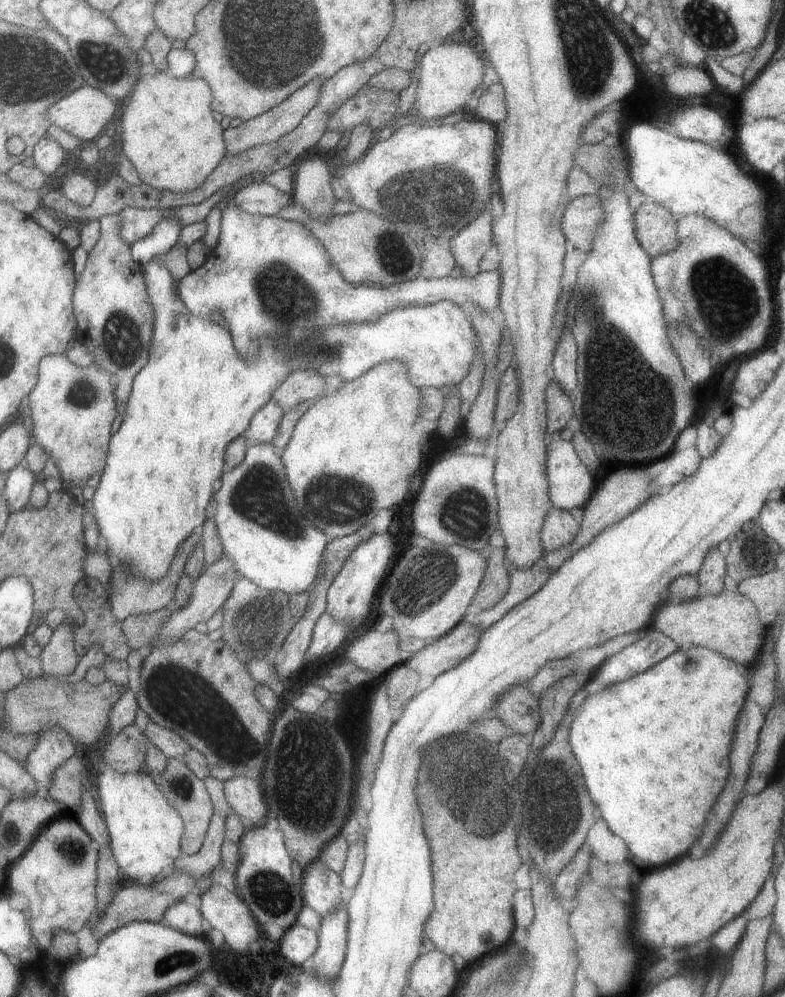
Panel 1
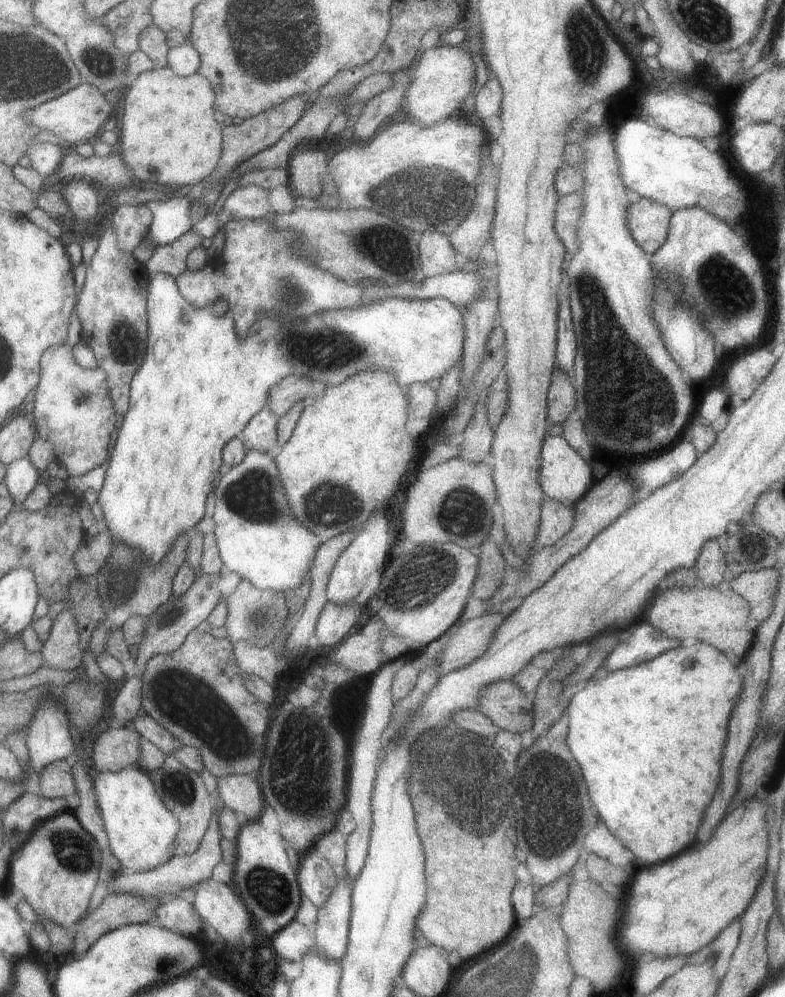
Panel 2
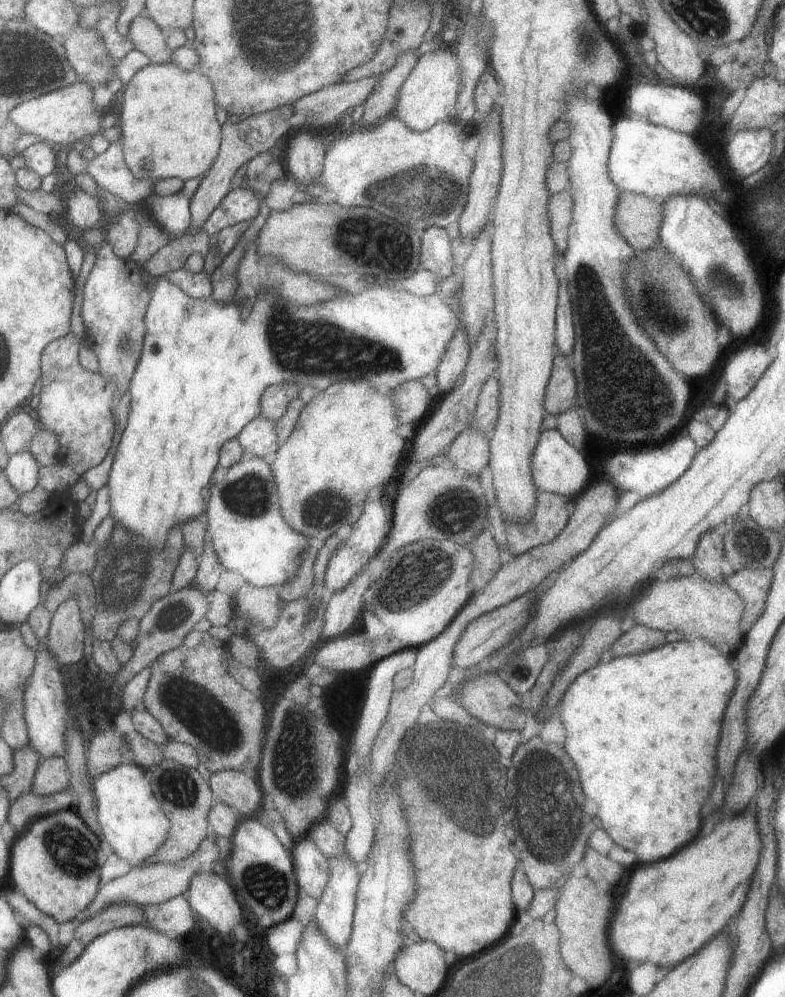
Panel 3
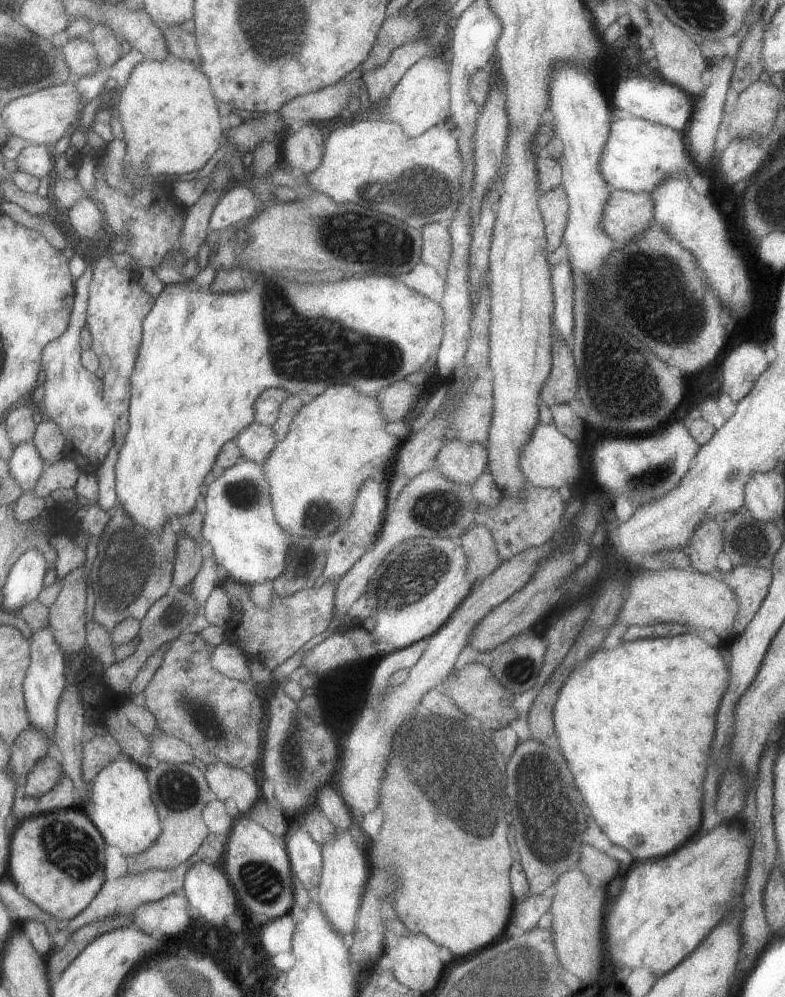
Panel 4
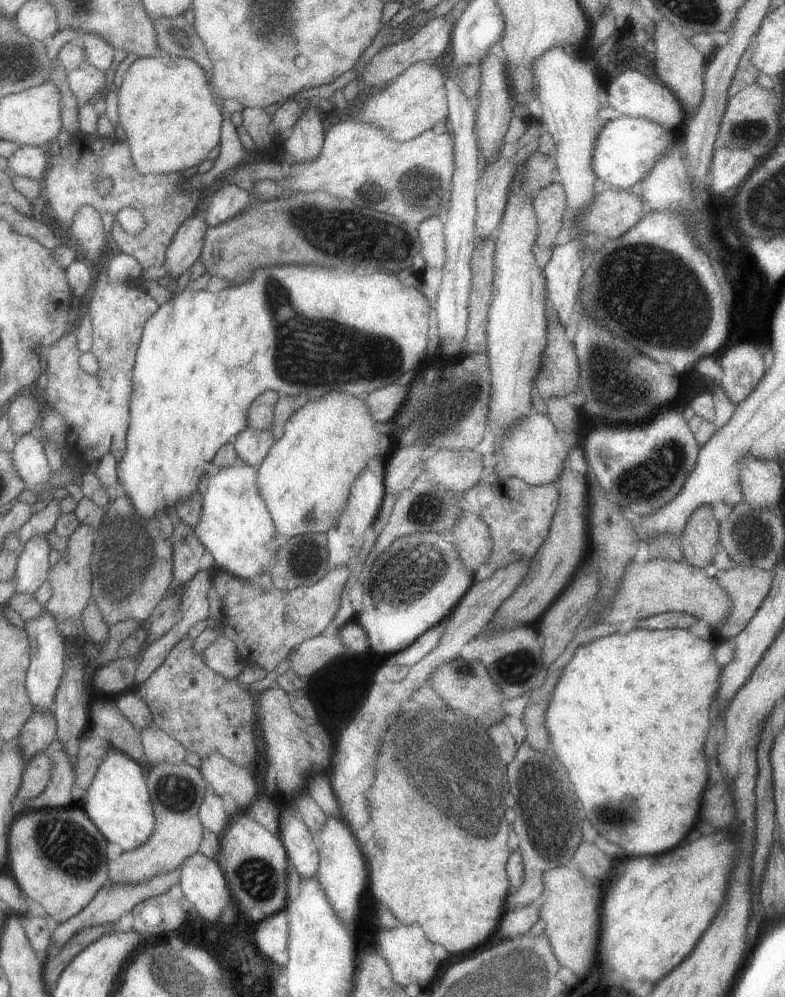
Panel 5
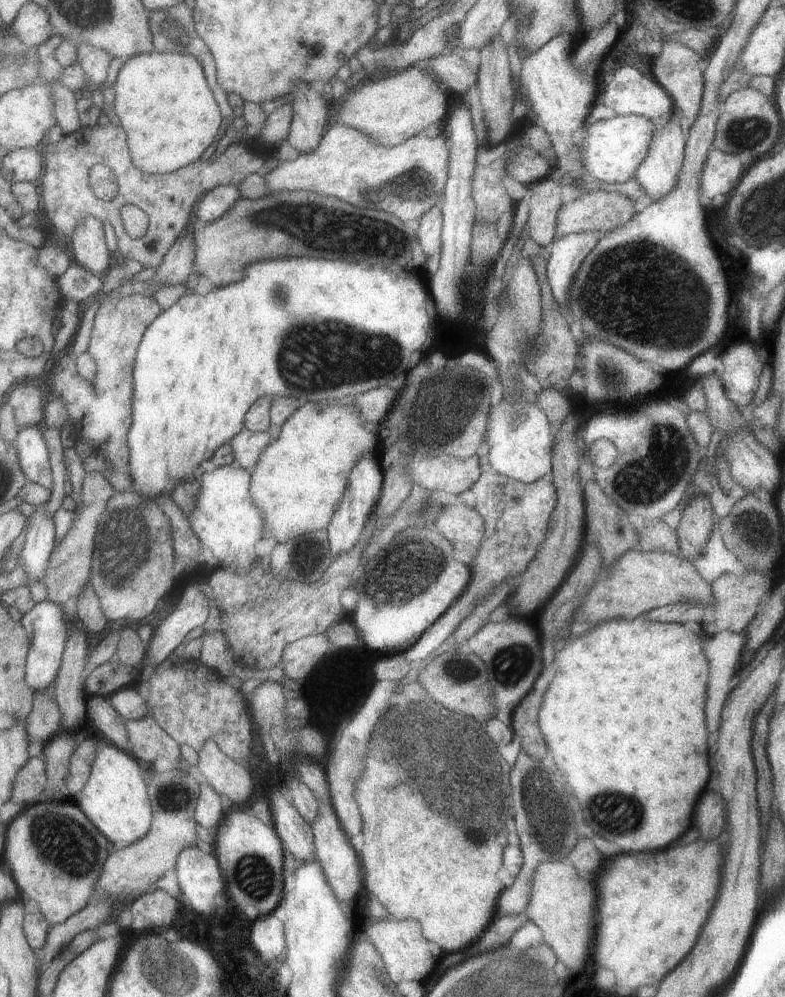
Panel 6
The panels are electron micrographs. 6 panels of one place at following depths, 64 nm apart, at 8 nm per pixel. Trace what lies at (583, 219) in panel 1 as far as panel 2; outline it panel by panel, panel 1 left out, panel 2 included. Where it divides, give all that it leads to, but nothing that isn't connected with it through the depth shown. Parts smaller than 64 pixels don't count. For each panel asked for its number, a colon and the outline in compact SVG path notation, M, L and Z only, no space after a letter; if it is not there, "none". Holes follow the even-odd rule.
2: M575 192L557 196L557 202L553 206L553 232L567 254L575 250L573 230L575 230L575 222L579 216L579 206L581 206L581 200Z

